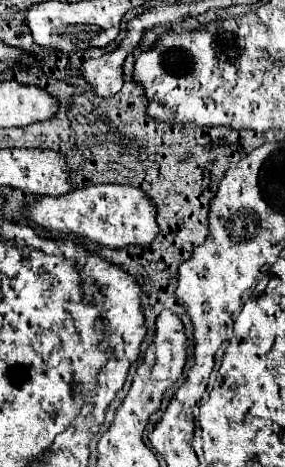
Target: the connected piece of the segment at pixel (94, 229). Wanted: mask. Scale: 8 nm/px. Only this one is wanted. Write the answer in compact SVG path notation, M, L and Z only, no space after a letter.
M95 185L69 191L61 197L41 197L41 201L29 205L25 213L31 221L55 235L71 233L97 241L111 249L125 245L149 245L159 235L159 225L155 221L155 203L147 193L131 185Z

